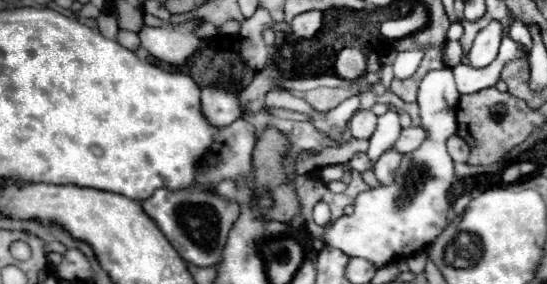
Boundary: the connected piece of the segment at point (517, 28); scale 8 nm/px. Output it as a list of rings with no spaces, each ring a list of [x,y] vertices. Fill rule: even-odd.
[[[511,16],[511,20],[513,22],[511,22],[511,28],[509,28],[509,38],[523,44],[527,48],[527,52],[529,52],[531,50],[531,36],[529,36],[527,26],[521,20],[517,20],[515,16]]]

